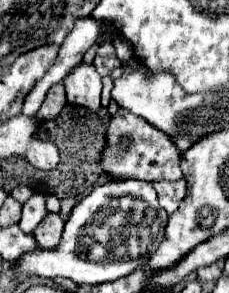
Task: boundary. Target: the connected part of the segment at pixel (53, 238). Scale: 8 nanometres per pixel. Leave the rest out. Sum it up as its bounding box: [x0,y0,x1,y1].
[34,213,64,249]

